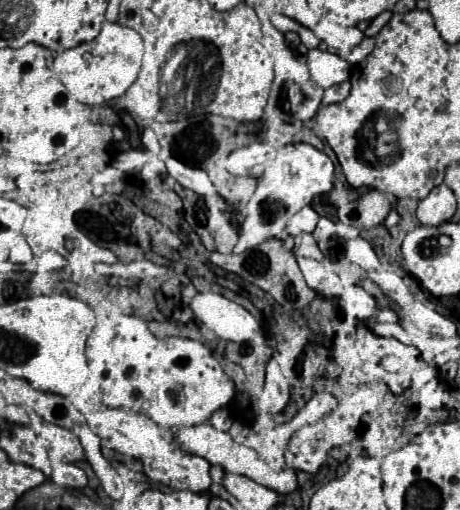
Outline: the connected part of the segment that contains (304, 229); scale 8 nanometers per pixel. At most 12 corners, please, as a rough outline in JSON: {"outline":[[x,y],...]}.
{"outline":[[303,207],[285,225],[285,235],[313,233],[319,215]]}

